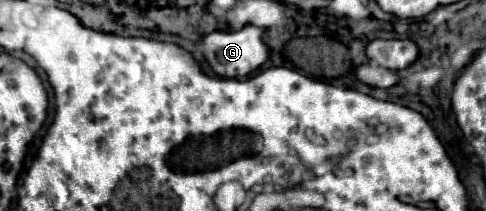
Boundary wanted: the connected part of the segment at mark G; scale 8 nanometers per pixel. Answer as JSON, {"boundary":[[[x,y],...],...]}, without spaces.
{"boundary":[[[245,26],[237,32],[211,32],[203,36],[203,54],[217,76],[243,78],[257,70],[267,58],[269,48],[261,40],[263,30]]]}

